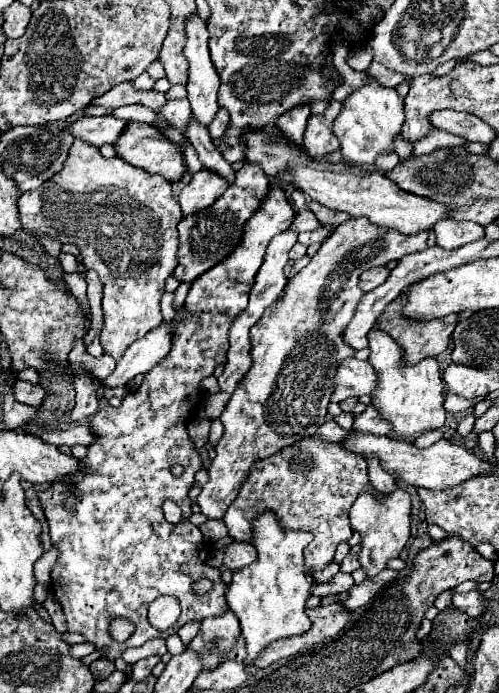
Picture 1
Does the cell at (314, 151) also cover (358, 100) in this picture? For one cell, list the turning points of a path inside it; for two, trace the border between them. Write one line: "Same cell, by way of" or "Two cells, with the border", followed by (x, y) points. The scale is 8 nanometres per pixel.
Two cells, with the border (340, 150), (339, 140), (335, 137), (331, 127), (339, 114), (342, 102)

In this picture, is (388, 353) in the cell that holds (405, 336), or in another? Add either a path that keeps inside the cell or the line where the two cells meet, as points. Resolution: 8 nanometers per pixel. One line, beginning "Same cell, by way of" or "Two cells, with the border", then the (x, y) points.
Two cells, with the border (373, 328), (388, 333), (397, 342), (398, 348), (401, 348), (401, 365), (403, 367), (416, 365), (419, 361), (425, 360), (427, 357), (435, 358)

